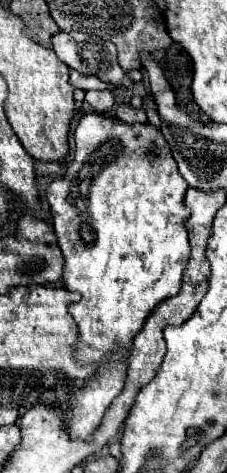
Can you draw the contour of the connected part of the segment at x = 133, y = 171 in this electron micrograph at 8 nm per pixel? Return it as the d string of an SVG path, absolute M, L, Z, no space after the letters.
M85 114L75 128L75 156L63 178L57 178L47 186L47 202L51 206L53 230L59 240L59 248L65 256L63 286L69 292L81 294L79 302L69 304L71 316L75 316L79 338L75 342L75 360L81 366L97 366L95 374L83 384L59 378L51 390L41 390L39 400L55 402L65 416L65 430L71 440L93 442L93 434L101 424L113 398L121 392L127 376L125 354L133 346L133 338L141 330L145 318L165 300L177 296L183 284L183 274L189 262L189 240L183 226L187 210L183 206L185 180L177 170L177 162L171 154L163 134L149 126L129 126L117 118Z

